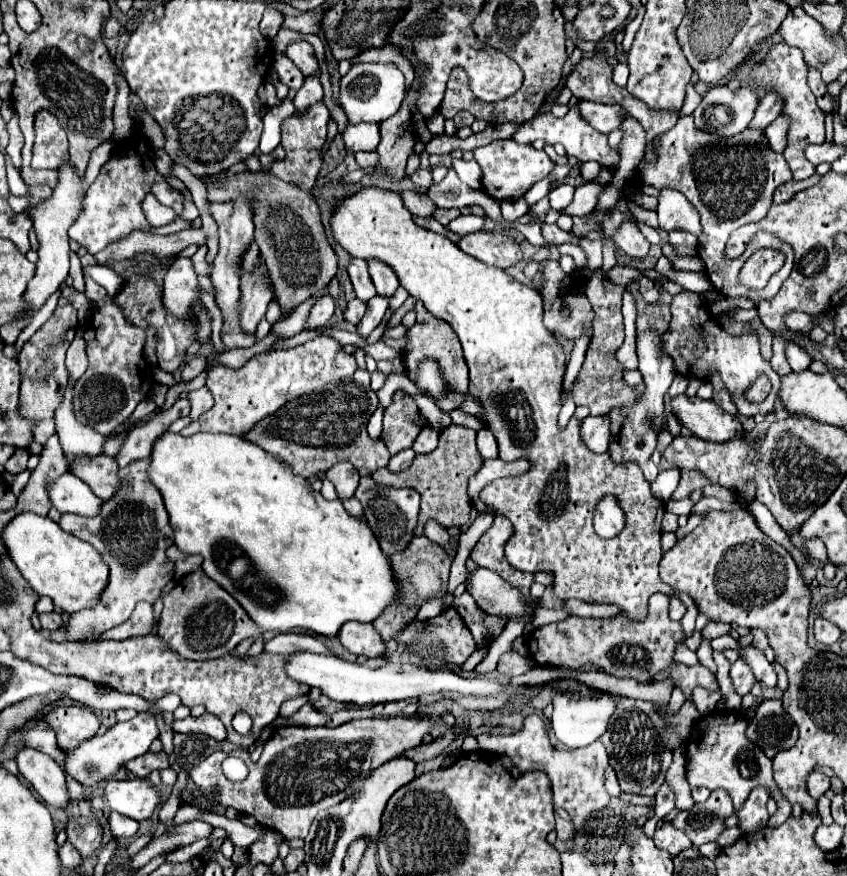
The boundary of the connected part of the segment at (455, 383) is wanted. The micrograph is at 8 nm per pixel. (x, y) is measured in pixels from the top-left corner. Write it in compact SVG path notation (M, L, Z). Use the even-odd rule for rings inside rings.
M417 302L417 322L407 334L409 334L409 344L407 344L407 350L403 354L405 364L407 364L407 374L413 378L413 372L417 370L417 364L423 358L433 358L433 360L439 362L447 386L453 388L459 394L465 394L467 392L467 384L469 384L469 372L467 372L467 364L463 360L461 344L457 340L457 334L451 330L451 326L445 324L443 320L431 316L429 312L425 312L425 306L421 302Z

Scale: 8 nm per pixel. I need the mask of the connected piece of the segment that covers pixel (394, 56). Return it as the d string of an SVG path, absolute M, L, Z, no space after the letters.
M388 44L388 46L383 48L371 48L366 50L352 59L352 65L365 62L391 62L395 64L406 78L405 97L407 97L415 79L415 72L409 60L402 54L400 48L393 44Z

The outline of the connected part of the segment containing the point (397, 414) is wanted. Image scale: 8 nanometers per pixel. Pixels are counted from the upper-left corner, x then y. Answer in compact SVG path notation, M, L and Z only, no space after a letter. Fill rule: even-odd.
M397 390L393 394L393 402L384 412L381 433L381 440L389 448L391 456L395 456L397 452L405 450L405 448L411 448L413 440L417 438L421 426L409 422L409 418L413 418L417 412L419 412L419 408L407 392Z

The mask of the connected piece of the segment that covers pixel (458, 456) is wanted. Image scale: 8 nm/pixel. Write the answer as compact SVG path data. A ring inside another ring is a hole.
M451 424L439 434L439 446L429 454L417 454L413 458L413 464L399 474L391 474L387 468L379 468L371 478L381 486L393 486L393 488L413 488L421 494L421 512L419 512L419 524L415 528L415 534L421 536L421 526L427 520L437 520L443 528L459 528L469 522L471 516L471 500L467 496L467 480L469 476L477 474L483 466L483 458L475 444L475 430L469 430L465 426Z

